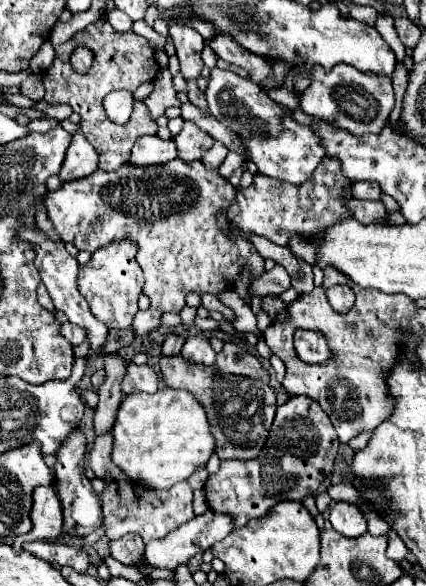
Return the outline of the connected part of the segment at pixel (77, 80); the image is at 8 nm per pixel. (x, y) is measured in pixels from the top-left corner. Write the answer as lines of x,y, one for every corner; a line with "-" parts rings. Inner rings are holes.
102,17
94,25
88,25
86,29
78,31
70,41
56,47
54,63
44,71
44,77
42,77
42,83
46,87
44,101
48,101
52,105
58,105
58,103
70,105
82,117
80,129
100,155
98,167
102,171
114,171
128,161
130,149
136,143
136,139
142,135
156,135
158,125
154,123
154,119
144,103
134,103
134,113
132,113
130,121
126,125
116,125
106,117
102,99
114,89
134,91
142,83
152,81
156,77
158,69
160,67
154,59
154,49
144,37
136,35
134,31
118,33
108,23
108,19
-
76,47
88,47
90,51
94,51
94,65
90,67
90,71
86,75
78,75
70,67
70,55

